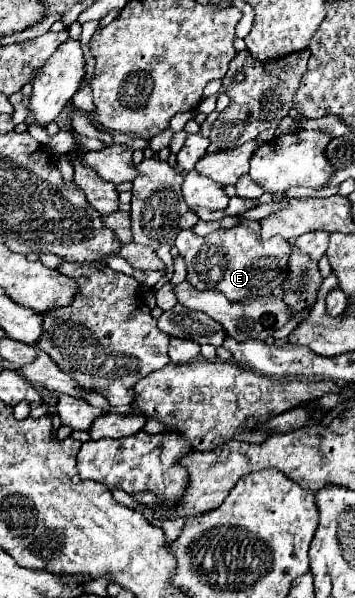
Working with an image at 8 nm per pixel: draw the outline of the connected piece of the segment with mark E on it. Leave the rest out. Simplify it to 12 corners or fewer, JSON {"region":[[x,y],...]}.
{"region":[[259,221],[175,247],[193,287],[231,301],[269,297],[287,277],[283,237]]}

